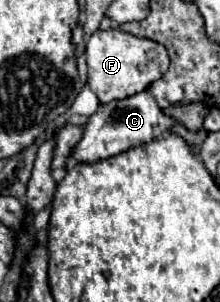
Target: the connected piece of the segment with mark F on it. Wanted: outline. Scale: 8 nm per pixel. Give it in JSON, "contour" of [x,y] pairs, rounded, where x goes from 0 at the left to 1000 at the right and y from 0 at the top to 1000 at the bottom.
{"contour":[[[532,96],[432,103],[386,156],[395,228],[405,228],[405,295],[441,315],[459,341],[495,341],[523,328],[595,321],[595,308],[632,308],[668,295],[705,262],[723,262],[768,228],[768,189],[741,149],[641,129],[595,109],[559,109]]]}

